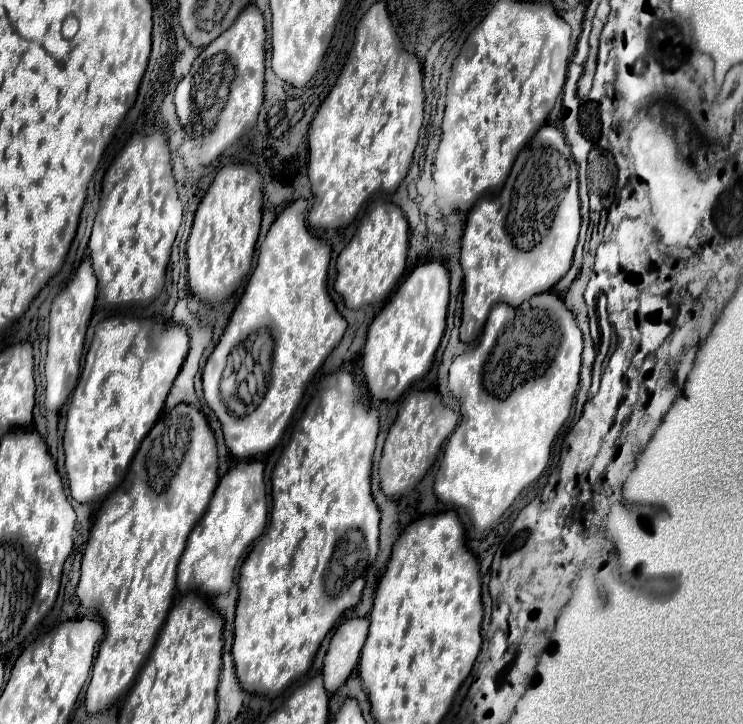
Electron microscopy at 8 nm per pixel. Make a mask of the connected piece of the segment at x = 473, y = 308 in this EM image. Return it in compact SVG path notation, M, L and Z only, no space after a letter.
M572 165L572 177L568 177L568 193L548 225L548 233L540 237L540 245L534 245L528 253L516 253L516 249L504 249L500 245L500 209L496 209L496 199L478 201L466 219L466 229L462 237L462 269L464 269L464 307L462 307L462 325L460 339L464 343L474 341L488 317L488 311L494 303L508 303L512 307L522 305L524 301L550 291L570 269L572 255L578 243L580 231L580 209L576 209L578 197L578 165Z

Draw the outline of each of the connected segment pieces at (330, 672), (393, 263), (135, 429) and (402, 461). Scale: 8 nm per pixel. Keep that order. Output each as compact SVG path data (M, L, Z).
M354 617L344 621L332 635L322 669L324 687L328 693L334 693L358 665L360 651L368 635L368 625L370 623L366 617Z
M376 203L362 219L350 243L338 255L336 291L344 297L346 307L360 309L370 303L384 303L396 289L404 269L408 253L408 219L394 203Z
M108 317L104 321L98 323L96 327L96 333L94 333L94 339L92 339L92 345L86 353L86 365L80 373L80 381L72 393L72 399L70 399L70 405L68 405L68 423L66 423L66 433L64 433L64 453L66 453L66 473L68 473L68 483L70 483L70 495L80 501L80 503L90 503L90 501L100 501L104 499L114 487L120 485L120 481L124 479L126 471L128 471L128 465L136 453L136 449L140 447L140 441L148 435L148 431L152 429L152 425L156 423L162 407L164 407L164 401L166 401L166 395L184 363L184 357L188 353L188 333L186 333L186 327L182 325L156 325L154 321L130 321L130 319L124 319L124 317Z
M412 391L400 405L398 417L390 427L380 461L380 487L388 499L408 495L432 467L442 443L454 431L458 417L452 407L442 405L436 391Z

